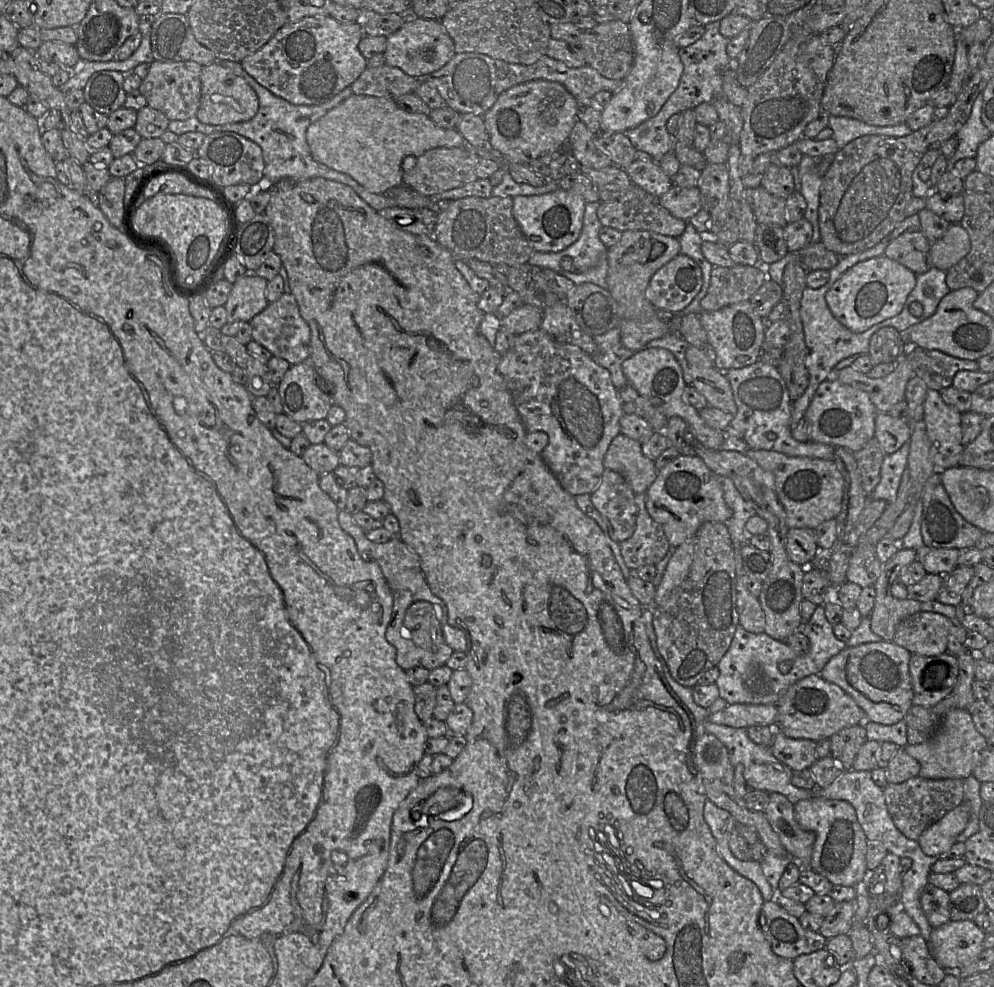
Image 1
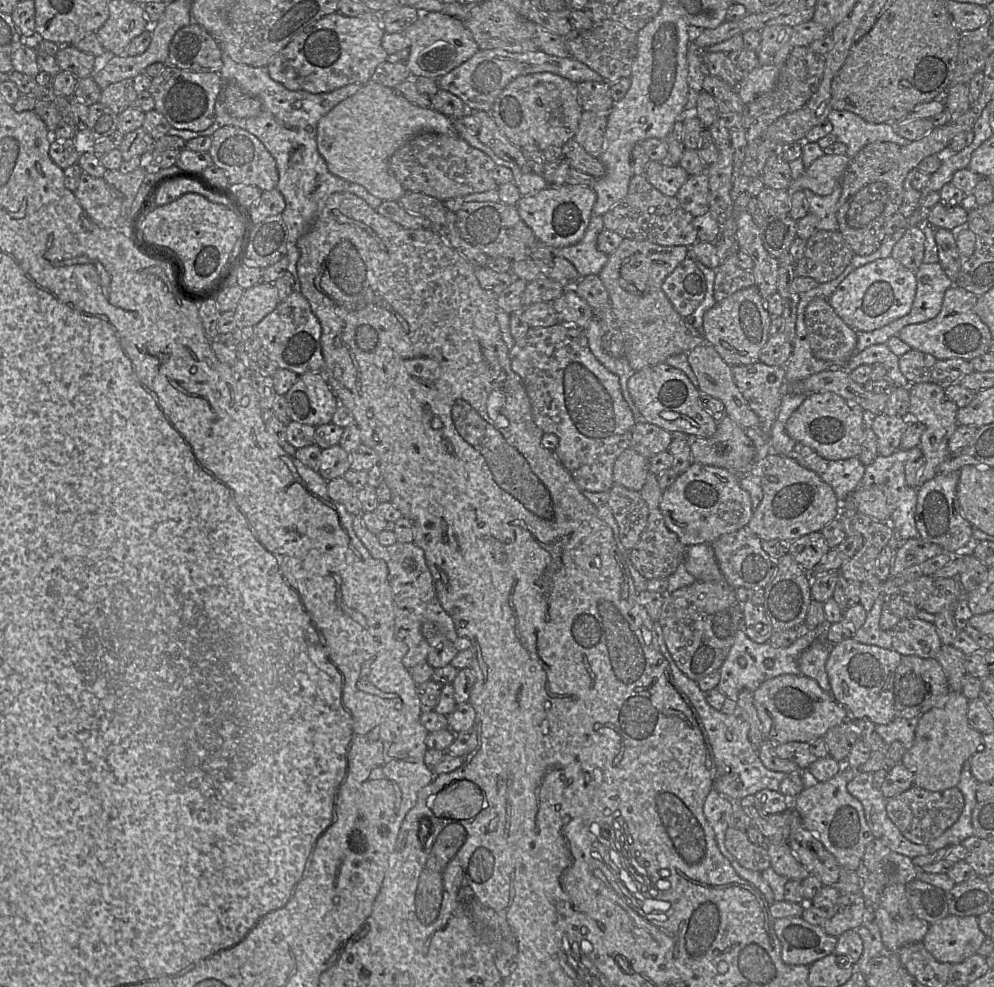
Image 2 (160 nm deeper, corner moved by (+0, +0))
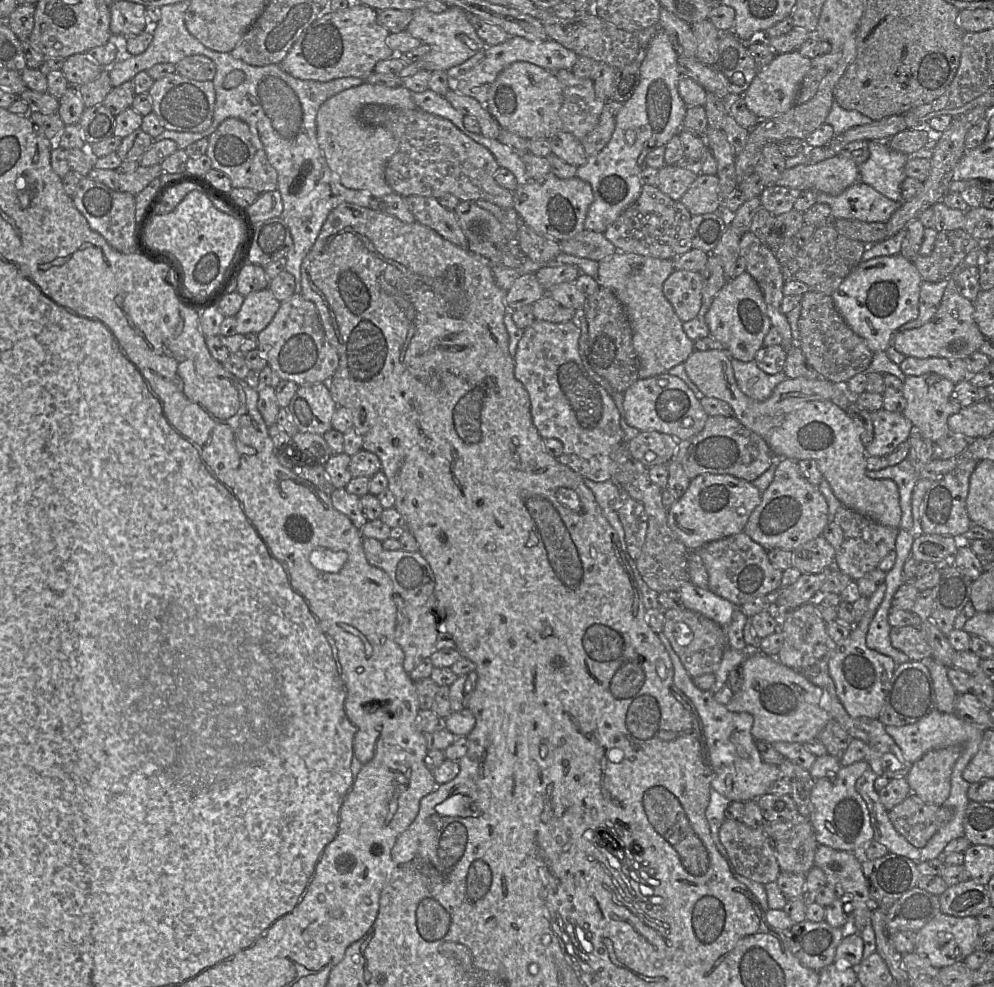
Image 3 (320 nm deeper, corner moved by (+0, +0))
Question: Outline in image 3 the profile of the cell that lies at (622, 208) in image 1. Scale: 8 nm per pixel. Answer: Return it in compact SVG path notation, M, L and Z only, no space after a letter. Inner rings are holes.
M644 184L641 194L604 232L617 251L658 259L671 259L692 249L692 215L680 202L671 199L657 187Z

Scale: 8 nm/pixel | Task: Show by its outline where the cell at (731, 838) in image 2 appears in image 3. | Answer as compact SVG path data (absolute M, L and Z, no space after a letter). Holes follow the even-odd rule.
M725 819L719 830L719 838L739 875L763 885L776 882L781 870L774 842L763 826L750 827L741 820Z

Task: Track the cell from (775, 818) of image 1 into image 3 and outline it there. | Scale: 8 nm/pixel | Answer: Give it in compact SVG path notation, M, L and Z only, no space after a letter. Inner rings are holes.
M820 844L814 859L814 866L820 868L826 876L826 886L832 888L838 898L846 898L850 907L852 907L849 927L855 932L860 932L865 926L871 924L874 908L869 883L862 870L862 860L859 853L836 850Z

